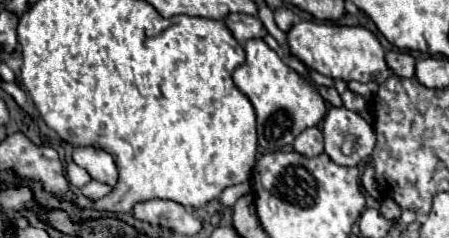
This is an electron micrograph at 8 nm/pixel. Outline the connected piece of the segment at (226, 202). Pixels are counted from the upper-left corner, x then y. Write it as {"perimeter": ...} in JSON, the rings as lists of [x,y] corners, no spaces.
{"perimeter":[[[244,182],[244,184],[236,184],[236,186],[230,186],[230,188],[226,188],[226,190],[222,192],[222,196],[220,196],[220,204],[222,204],[224,208],[234,208],[236,200],[238,200],[240,196],[248,194],[248,192],[250,192],[250,184],[248,184],[248,182]]]}

